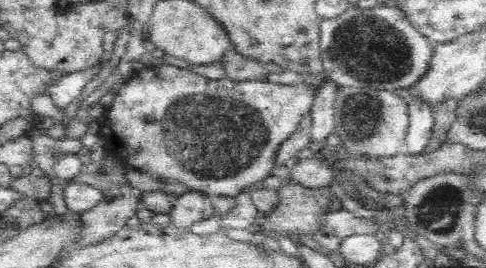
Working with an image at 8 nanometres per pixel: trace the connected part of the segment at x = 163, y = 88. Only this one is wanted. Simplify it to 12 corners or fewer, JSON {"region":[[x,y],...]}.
{"region":[[138,68],[96,120],[153,180],[236,198],[315,85]]}

